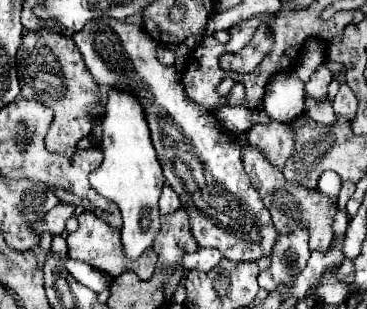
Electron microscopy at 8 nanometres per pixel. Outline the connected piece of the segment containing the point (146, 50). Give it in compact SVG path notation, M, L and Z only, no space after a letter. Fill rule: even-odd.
M113 20L105 26L89 22L71 38L99 84L125 90L143 106L163 174L175 192L179 192L181 204L187 206L197 244L219 248L229 260L257 260L269 256L275 236L279 234L271 224L271 216L259 192L243 172L237 138L223 134L213 114L193 100L189 102L179 72L157 60L159 44L151 40L141 26L123 20Z

